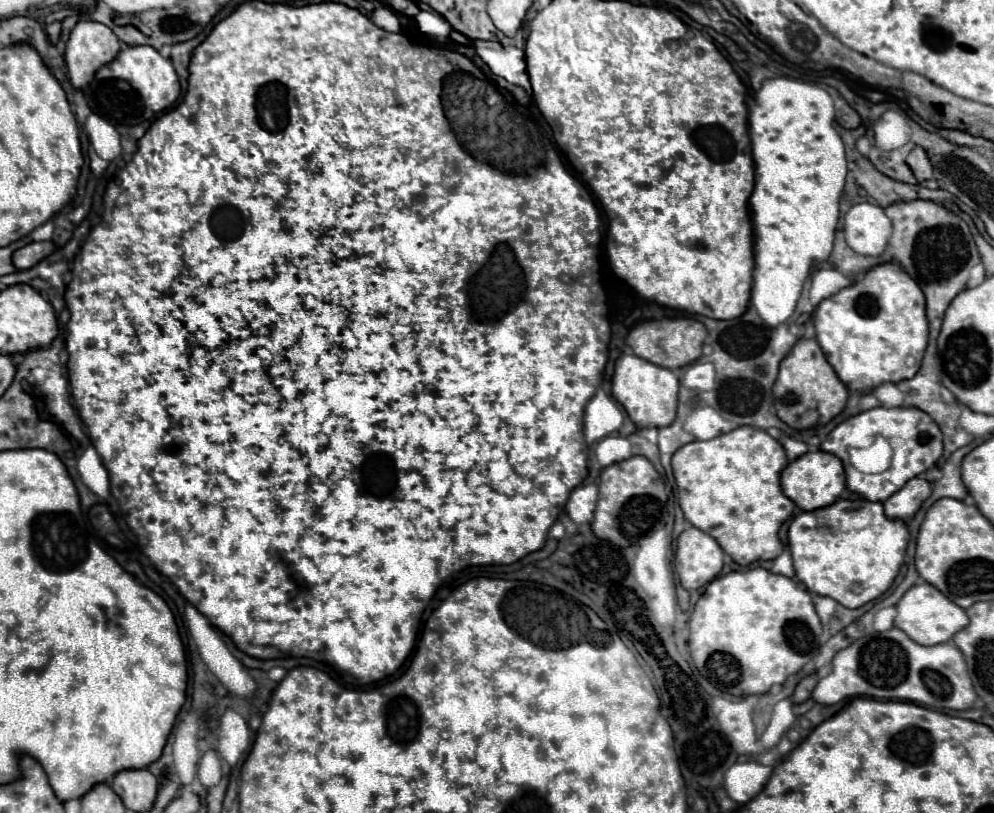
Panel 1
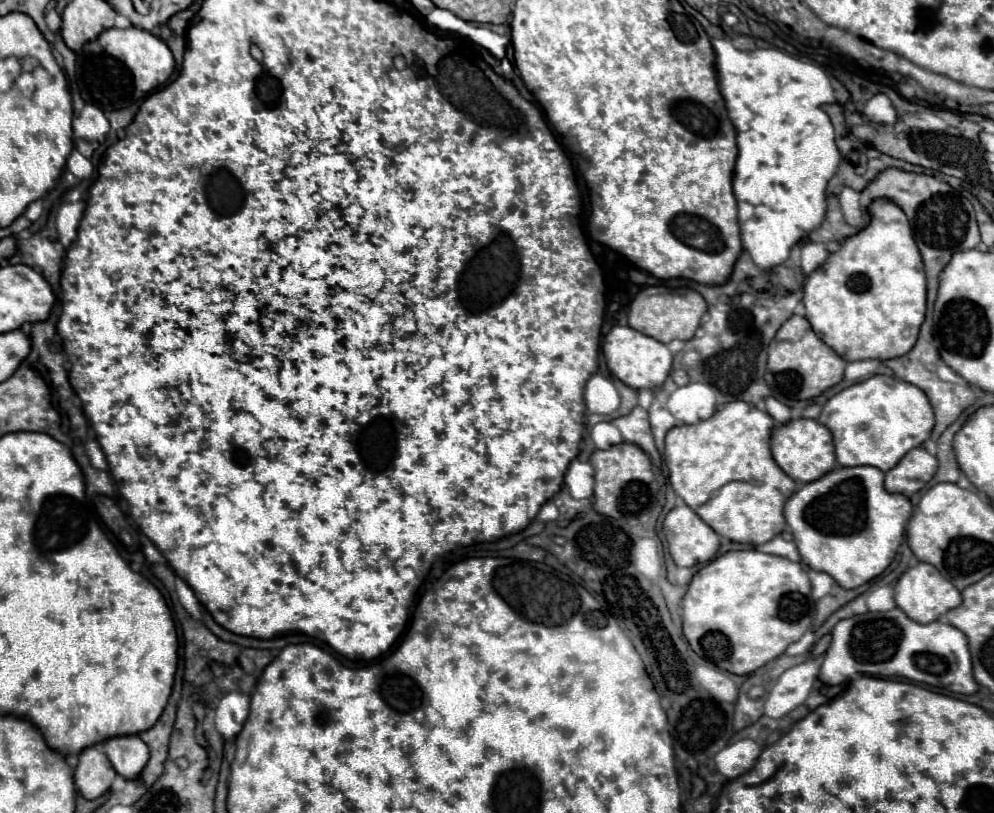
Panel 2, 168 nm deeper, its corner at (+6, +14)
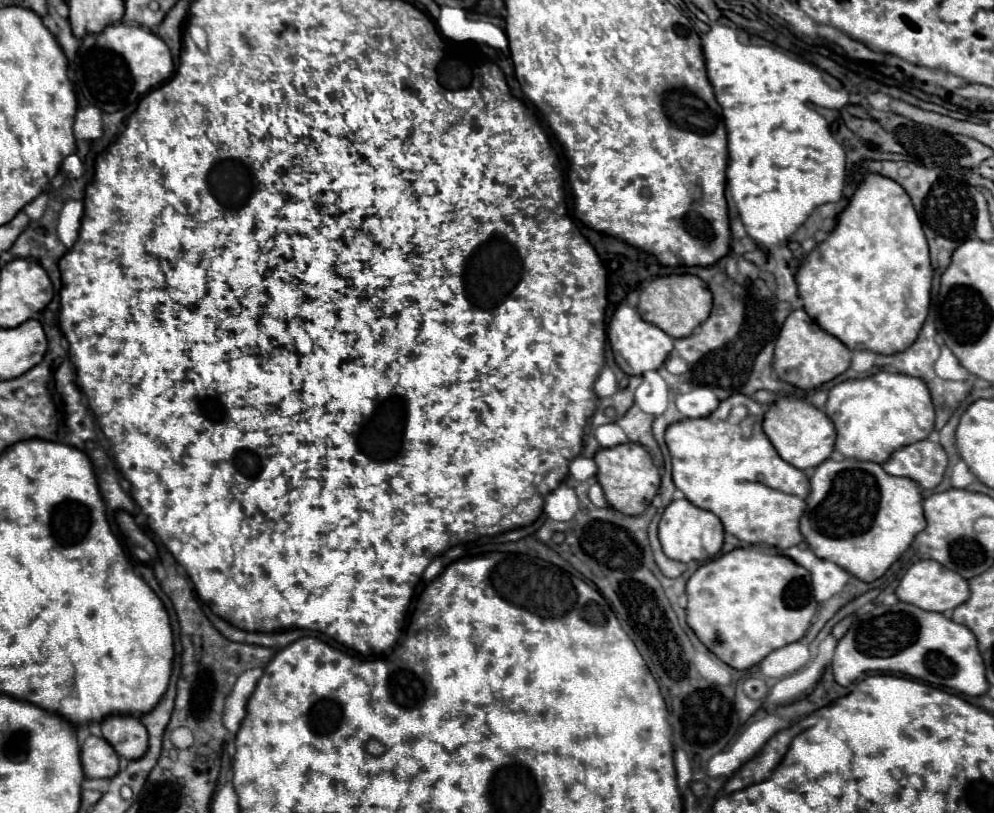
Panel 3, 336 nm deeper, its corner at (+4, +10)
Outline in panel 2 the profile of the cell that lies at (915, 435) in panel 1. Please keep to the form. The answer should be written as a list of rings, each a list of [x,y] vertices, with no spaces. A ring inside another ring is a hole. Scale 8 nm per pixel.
[[[875,375],[839,391],[825,403],[817,421],[831,431],[841,467],[871,465],[883,473],[891,471],[911,449],[921,447],[935,425],[927,395],[919,387],[887,375]]]

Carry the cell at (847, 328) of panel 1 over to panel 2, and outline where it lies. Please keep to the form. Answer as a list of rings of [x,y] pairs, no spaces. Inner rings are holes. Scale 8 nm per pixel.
[[[875,201],[871,207],[871,223],[859,231],[855,237],[849,237],[841,243],[841,249],[831,253],[827,263],[823,267],[819,267],[817,271],[813,271],[807,279],[805,279],[805,287],[803,287],[803,303],[805,303],[805,309],[807,309],[807,319],[813,327],[813,331],[819,335],[821,341],[825,341],[839,357],[843,357],[845,361],[863,361],[863,359],[879,359],[879,361],[887,361],[887,359],[895,359],[895,357],[903,357],[905,353],[909,353],[917,341],[917,335],[919,335],[919,327],[925,319],[925,271],[923,271],[923,261],[921,261],[921,255],[919,255],[919,249],[915,245],[915,239],[913,239],[913,233],[911,233],[911,227],[909,227],[909,221],[905,217],[905,213],[891,201]]]

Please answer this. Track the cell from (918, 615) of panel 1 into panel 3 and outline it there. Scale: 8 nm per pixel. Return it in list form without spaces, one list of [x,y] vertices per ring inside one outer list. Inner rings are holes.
[[[923,559],[923,561],[917,561],[915,565],[911,565],[909,571],[903,575],[903,579],[897,587],[897,597],[901,601],[917,605],[925,611],[943,613],[947,609],[955,609],[957,605],[961,605],[963,601],[969,599],[969,583],[959,573],[945,569],[941,563],[937,563],[933,559]]]

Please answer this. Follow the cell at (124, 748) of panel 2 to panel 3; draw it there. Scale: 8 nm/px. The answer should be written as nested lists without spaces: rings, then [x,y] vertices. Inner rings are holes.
[[[109,715],[101,721],[103,737],[113,745],[113,739],[117,741],[113,747],[119,755],[127,759],[139,759],[145,755],[149,735],[145,733],[145,725],[141,725],[141,719],[135,715]]]

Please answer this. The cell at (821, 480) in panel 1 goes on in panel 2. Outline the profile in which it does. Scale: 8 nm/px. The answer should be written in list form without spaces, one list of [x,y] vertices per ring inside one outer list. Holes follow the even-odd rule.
[[[795,419],[787,425],[777,425],[773,429],[771,451],[775,463],[785,471],[785,475],[799,483],[815,481],[815,477],[823,477],[823,473],[829,473],[837,467],[831,431],[813,419]]]

